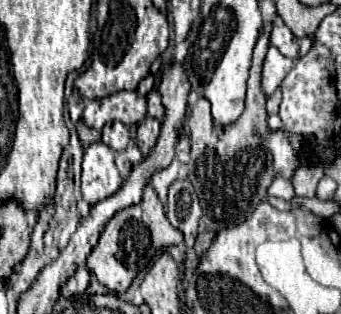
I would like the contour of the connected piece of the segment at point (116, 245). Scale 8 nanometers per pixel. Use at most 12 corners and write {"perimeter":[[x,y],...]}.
{"perimeter":[[156,191],[114,213],[86,265],[120,295],[142,255],[180,245]]}

